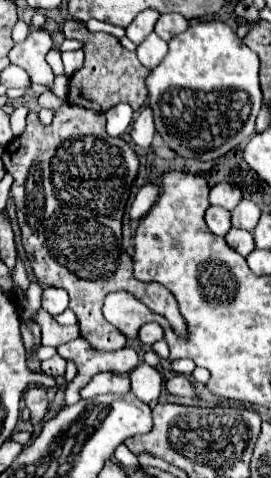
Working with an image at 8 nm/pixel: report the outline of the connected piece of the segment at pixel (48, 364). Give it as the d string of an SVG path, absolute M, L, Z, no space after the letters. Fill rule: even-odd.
M58 354L48 358L48 360L42 362L42 372L48 374L48 376L54 376L54 378L60 378L66 372L66 360L62 356L58 356Z

